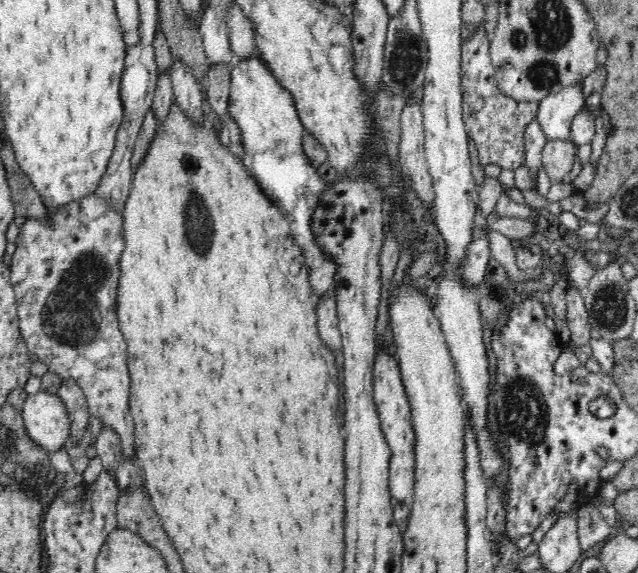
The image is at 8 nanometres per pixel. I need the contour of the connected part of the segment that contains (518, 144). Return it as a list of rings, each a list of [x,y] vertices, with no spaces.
[[[482,28],[470,41],[463,43],[461,49],[461,85],[464,87],[463,93],[463,120],[468,135],[478,149],[480,163],[483,167],[488,163],[496,163],[501,168],[515,170],[524,164],[524,132],[527,125],[537,119],[538,102],[526,103],[512,99],[502,93],[495,78],[495,67],[490,55],[490,41],[486,38],[485,29]]]

